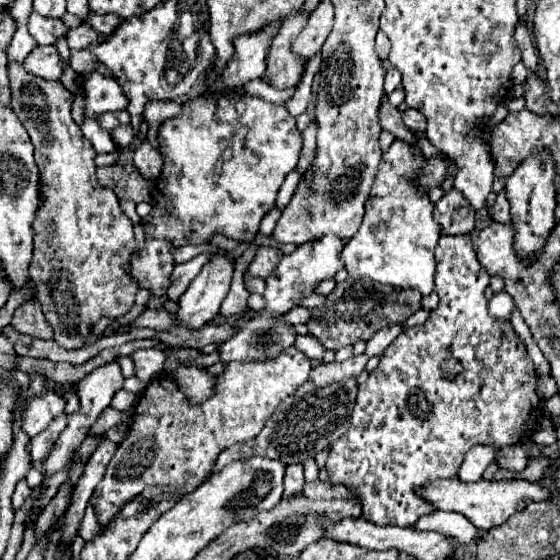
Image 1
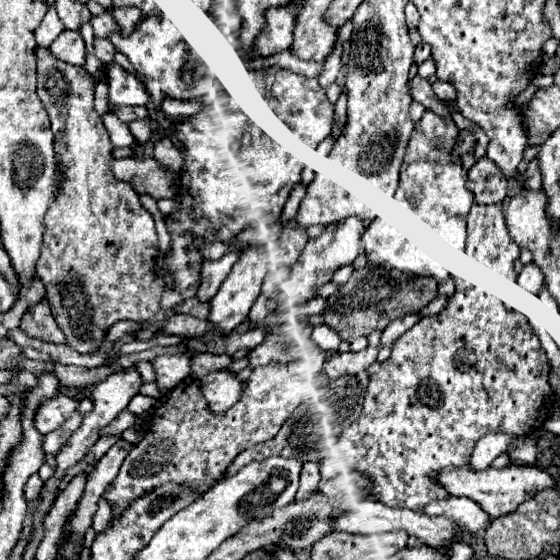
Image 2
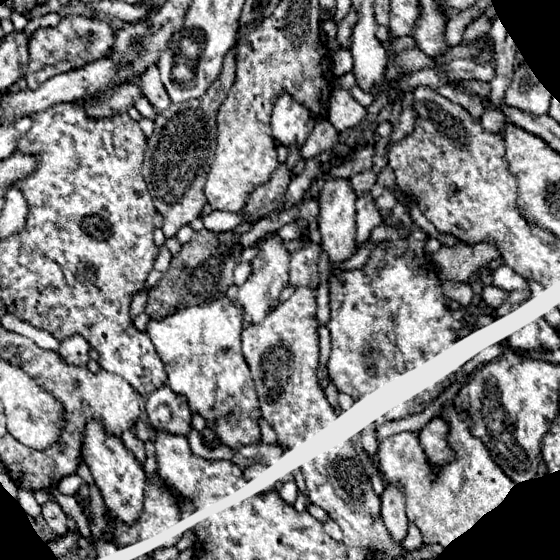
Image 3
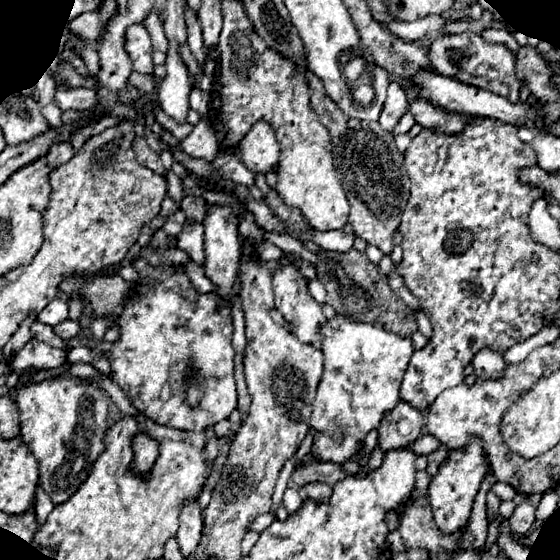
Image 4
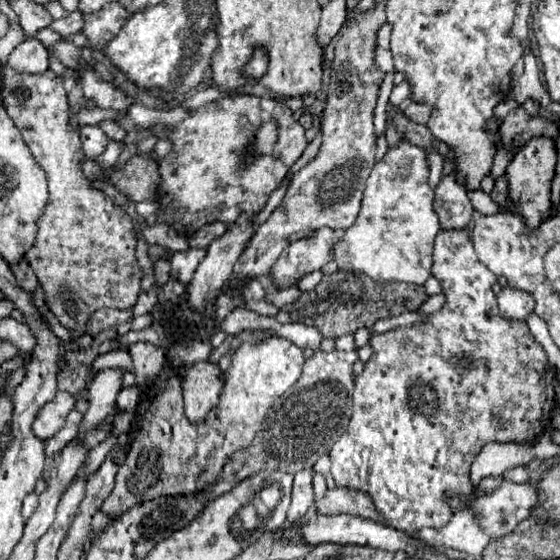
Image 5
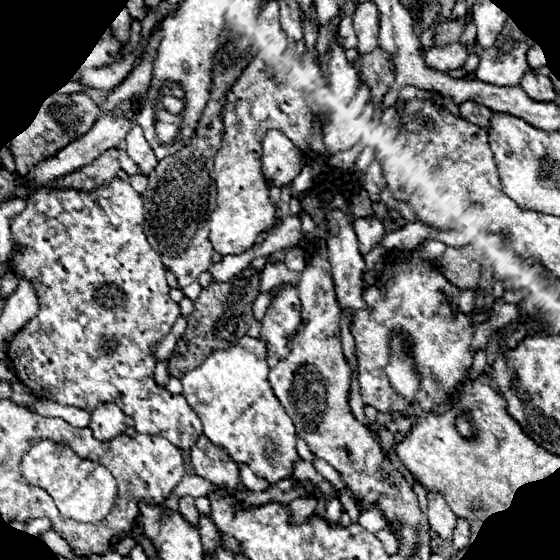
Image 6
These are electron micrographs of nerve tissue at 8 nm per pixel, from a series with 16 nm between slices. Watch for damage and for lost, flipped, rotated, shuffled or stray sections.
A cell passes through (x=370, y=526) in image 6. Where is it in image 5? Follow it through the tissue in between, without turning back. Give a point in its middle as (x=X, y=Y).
(x=383, y=59)

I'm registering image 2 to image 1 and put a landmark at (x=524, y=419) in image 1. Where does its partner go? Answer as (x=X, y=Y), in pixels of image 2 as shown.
(x=535, y=410)

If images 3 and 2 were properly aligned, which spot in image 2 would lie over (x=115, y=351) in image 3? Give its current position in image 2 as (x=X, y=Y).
(x=499, y=258)

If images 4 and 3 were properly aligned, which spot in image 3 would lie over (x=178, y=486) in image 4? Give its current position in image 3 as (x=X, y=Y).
(x=402, y=475)

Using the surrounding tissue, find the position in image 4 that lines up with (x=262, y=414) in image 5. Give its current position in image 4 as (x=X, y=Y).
(x=326, y=159)

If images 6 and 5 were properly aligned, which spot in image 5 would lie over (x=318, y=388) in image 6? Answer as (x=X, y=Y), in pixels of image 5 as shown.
(x=327, y=183)

